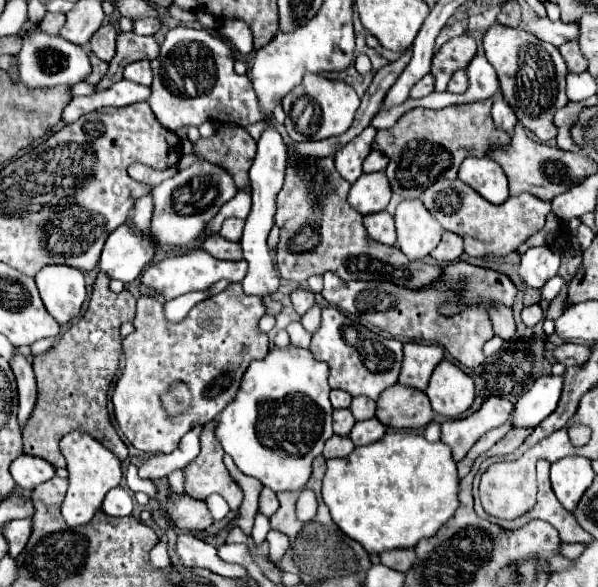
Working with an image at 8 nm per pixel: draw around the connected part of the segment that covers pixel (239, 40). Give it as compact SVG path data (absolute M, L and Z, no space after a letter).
M226 20L219 27L218 32L226 37L234 49L242 55L248 55L252 51L252 31L250 27L241 20Z

